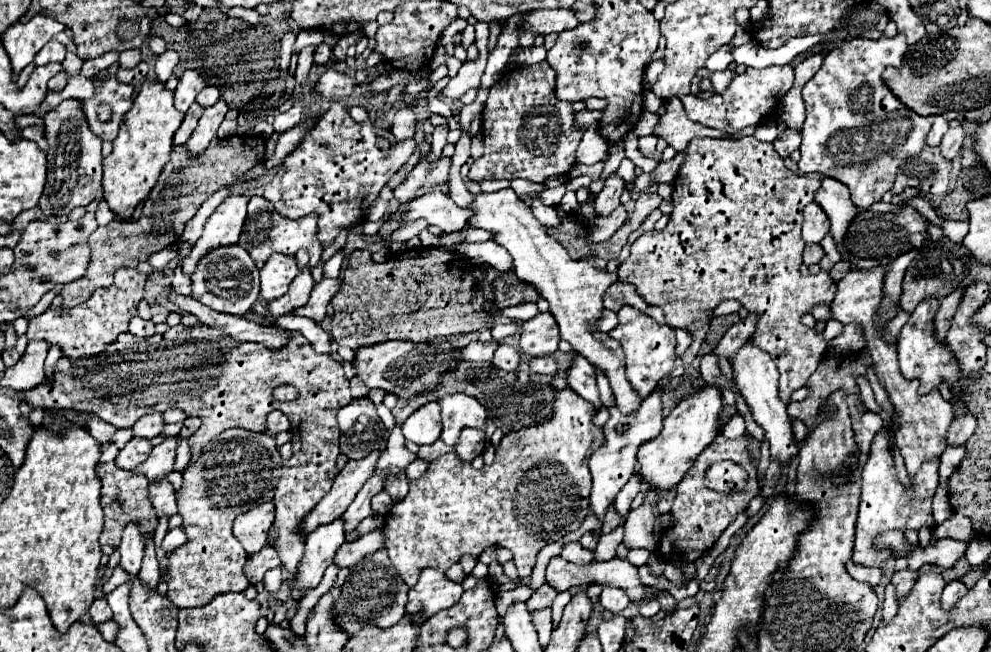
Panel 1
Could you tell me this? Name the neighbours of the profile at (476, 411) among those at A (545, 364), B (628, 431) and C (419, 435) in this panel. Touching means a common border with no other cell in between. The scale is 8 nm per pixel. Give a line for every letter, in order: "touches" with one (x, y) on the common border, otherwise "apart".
A: apart
B: apart
C: touches (441, 418)

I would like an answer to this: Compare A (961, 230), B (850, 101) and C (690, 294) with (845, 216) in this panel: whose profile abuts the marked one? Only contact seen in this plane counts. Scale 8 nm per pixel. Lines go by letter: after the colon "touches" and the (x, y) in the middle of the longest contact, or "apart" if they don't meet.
A: apart
B: touches (846, 186)
C: touches (817, 188)

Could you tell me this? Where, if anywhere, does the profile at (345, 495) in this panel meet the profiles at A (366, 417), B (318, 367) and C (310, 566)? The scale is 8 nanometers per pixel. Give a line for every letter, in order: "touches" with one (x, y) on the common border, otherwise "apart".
A: touches (369, 452)
B: touches (317, 504)
C: touches (322, 524)

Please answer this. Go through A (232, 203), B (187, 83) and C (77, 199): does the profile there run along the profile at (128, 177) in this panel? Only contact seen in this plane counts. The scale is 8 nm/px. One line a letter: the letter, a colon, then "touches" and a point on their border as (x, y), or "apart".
A: apart
B: touches (175, 106)
C: touches (101, 177)

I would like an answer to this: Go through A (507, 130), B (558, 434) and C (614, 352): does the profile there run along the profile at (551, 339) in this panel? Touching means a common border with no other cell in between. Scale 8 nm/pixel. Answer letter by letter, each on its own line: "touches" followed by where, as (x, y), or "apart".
A: apart
B: apart
C: touches (556, 323)

